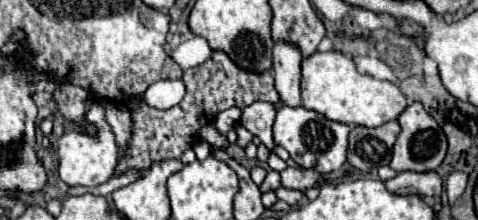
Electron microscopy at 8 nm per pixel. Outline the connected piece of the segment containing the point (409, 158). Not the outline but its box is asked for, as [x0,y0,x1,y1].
[390,102,446,172]

